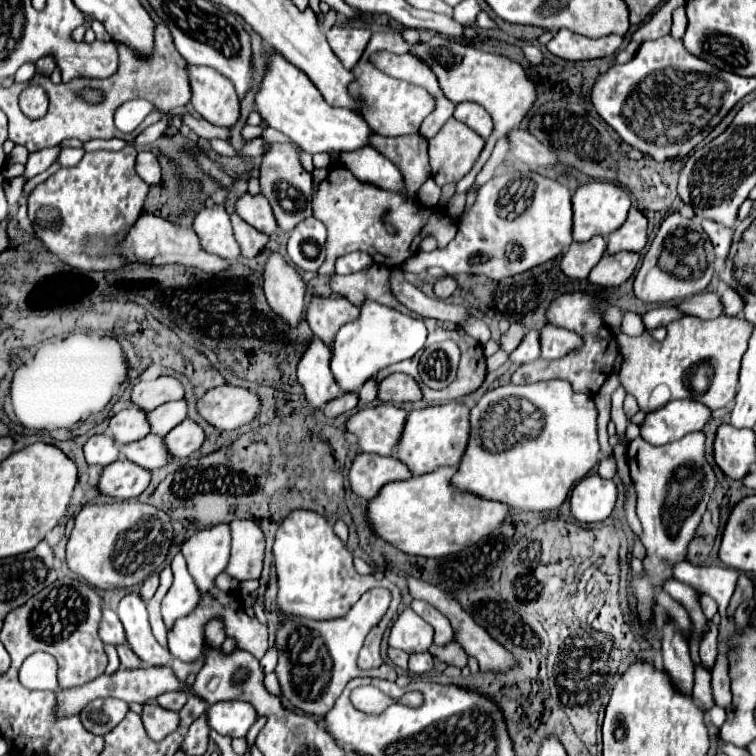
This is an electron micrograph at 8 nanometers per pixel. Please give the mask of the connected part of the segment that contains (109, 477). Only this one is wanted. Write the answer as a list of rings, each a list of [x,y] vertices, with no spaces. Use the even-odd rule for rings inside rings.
[[[119,459],[105,467],[99,479],[99,491],[115,499],[133,499],[139,497],[151,481],[151,471],[129,463],[129,459]]]

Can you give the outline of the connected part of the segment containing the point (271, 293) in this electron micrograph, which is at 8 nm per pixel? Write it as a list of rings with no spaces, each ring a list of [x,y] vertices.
[[[273,251],[269,253],[263,267],[263,283],[271,309],[279,313],[289,325],[299,325],[305,293],[305,281],[301,273]]]

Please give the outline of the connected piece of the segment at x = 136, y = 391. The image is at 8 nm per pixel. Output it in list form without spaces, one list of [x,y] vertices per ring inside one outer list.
[[[167,375],[151,381],[139,381],[131,393],[133,405],[143,407],[145,411],[153,411],[161,403],[175,401],[181,397],[185,397],[183,385],[175,377],[167,377]]]

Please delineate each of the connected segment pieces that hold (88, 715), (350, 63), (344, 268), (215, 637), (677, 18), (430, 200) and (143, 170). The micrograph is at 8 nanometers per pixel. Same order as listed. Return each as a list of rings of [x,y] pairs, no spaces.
[[[97,699],[81,711],[81,721],[87,731],[91,731],[95,735],[105,735],[117,723],[121,723],[125,719],[127,711],[129,711],[129,705],[125,701]]]
[[[333,27],[331,31],[327,31],[327,41],[331,49],[347,69],[353,69],[359,63],[369,39],[371,39],[369,29]]]
[[[349,253],[349,255],[343,255],[337,259],[335,273],[349,275],[349,273],[363,271],[369,265],[373,265],[373,257],[369,253]]]
[[[213,617],[205,625],[205,633],[207,633],[207,645],[211,645],[211,647],[219,647],[225,641],[225,625],[217,617]]]
[[[677,7],[673,11],[673,25],[671,25],[671,31],[669,35],[673,39],[681,39],[683,33],[685,33],[685,27],[687,27],[687,17],[685,17],[685,7]]]
[[[427,179],[423,185],[421,185],[421,191],[417,193],[417,199],[421,201],[421,205],[427,205],[427,207],[431,207],[431,205],[437,205],[437,201],[439,201],[439,187],[435,185],[435,181],[433,179]]]
[[[141,151],[137,155],[137,173],[145,183],[157,183],[161,179],[159,173],[159,161],[151,151]]]

